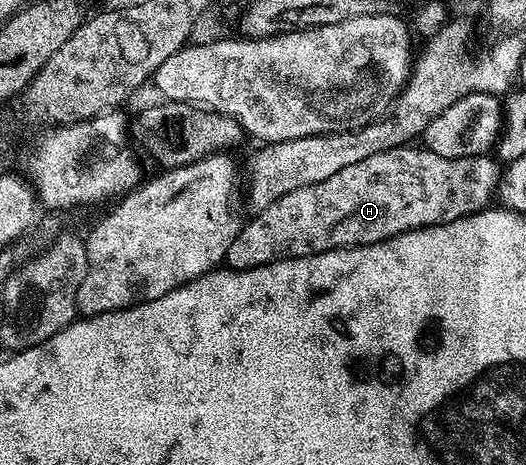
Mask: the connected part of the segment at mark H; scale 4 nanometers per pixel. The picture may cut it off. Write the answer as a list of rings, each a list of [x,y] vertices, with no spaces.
[[[418,145],[376,153],[356,165],[348,165],[348,169],[340,169],[340,173],[328,177],[328,181],[316,181],[316,185],[304,185],[304,189],[292,189],[292,193],[284,193],[284,197],[272,201],[272,205],[250,217],[254,219],[247,218],[232,245],[228,245],[225,266],[231,271],[247,271],[281,259],[308,257],[341,247],[379,243],[405,231],[415,231],[421,227],[439,227],[448,221],[475,215],[489,204],[486,203],[489,199],[495,198],[498,190],[500,167],[491,159],[487,154],[451,159],[436,157],[436,153]]]

